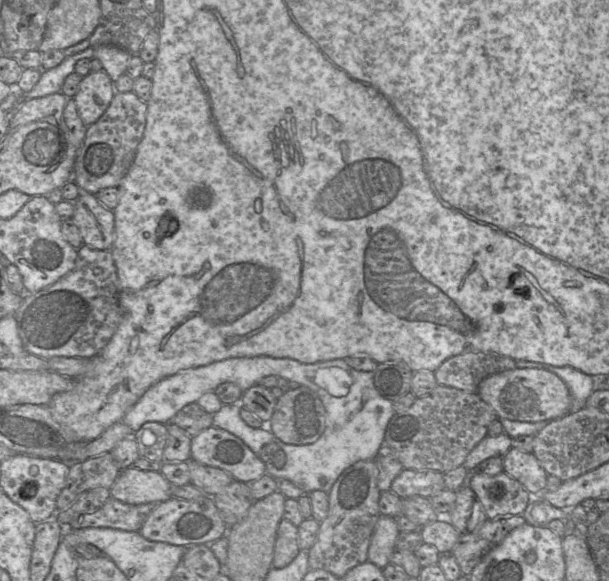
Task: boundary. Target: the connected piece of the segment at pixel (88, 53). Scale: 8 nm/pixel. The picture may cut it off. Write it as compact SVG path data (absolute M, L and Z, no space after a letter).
M89 47L79 53L65 57L54 68L42 70L39 81L30 92L24 94L24 100L45 97L60 92L66 77L74 71L77 61L83 58L92 59L93 57L94 48Z

